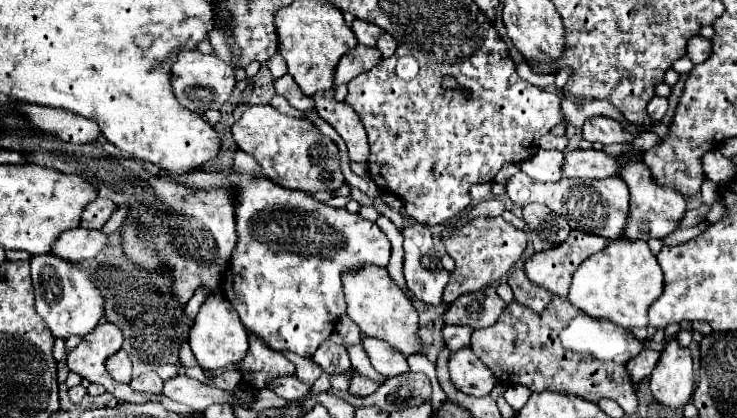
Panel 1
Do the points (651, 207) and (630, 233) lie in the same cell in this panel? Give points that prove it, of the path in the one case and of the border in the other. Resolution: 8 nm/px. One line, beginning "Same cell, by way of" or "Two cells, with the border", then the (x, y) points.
Same cell, by way of (638, 218)

